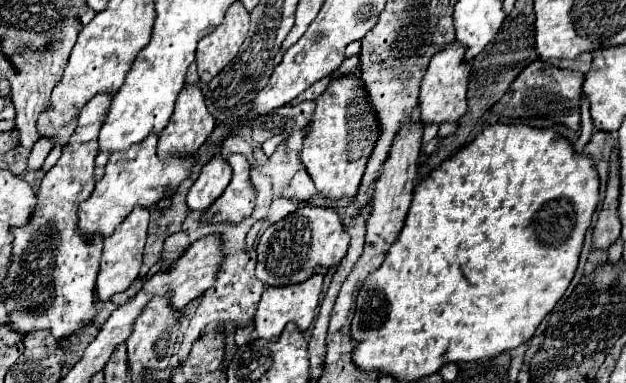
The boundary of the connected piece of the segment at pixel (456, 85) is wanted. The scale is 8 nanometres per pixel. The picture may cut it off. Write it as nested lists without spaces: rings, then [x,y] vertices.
[[[459,44],[447,46],[443,52],[437,52],[427,66],[427,72],[419,88],[419,118],[423,124],[443,124],[457,122],[467,112],[467,84],[469,84],[469,66],[459,64],[463,60],[463,48]]]

